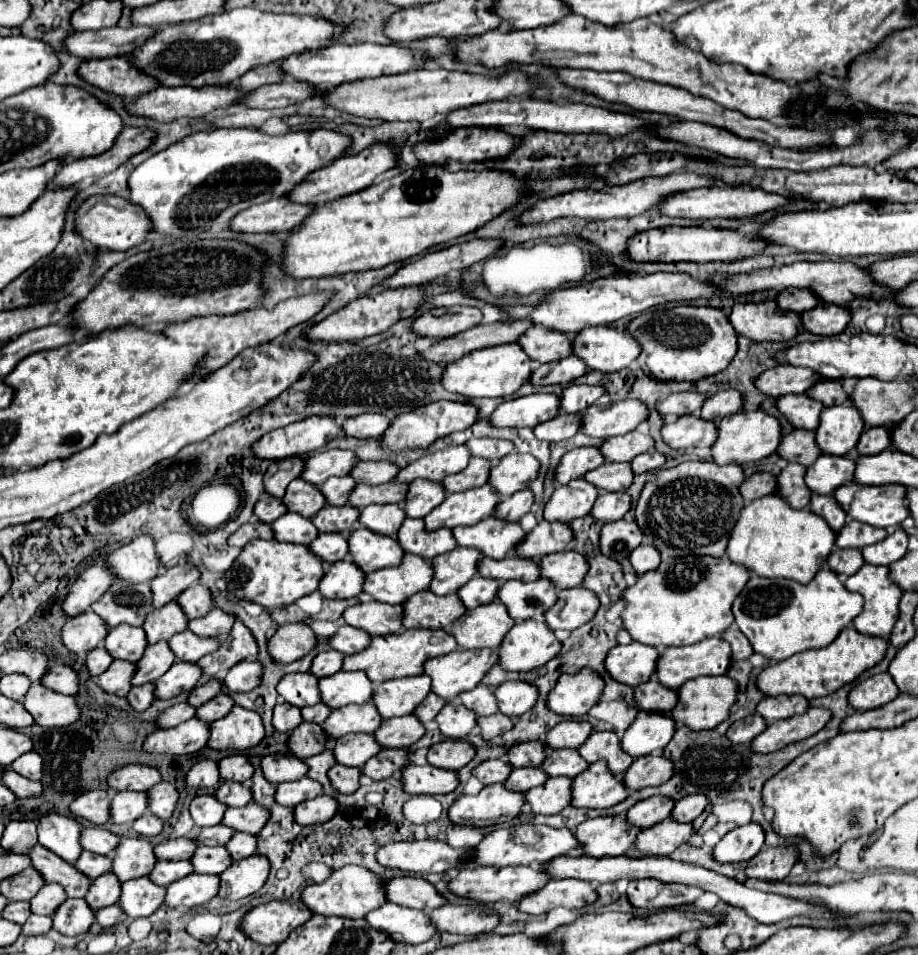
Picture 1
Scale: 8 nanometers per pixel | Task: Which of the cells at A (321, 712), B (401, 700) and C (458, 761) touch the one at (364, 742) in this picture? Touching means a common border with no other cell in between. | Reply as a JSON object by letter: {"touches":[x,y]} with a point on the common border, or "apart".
{"A":"apart","B":"apart","C":"apart"}

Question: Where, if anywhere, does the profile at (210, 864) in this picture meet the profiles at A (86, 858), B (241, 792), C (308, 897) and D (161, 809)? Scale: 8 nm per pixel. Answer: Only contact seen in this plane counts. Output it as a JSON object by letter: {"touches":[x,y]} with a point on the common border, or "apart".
{"A":"apart","B":"apart","C":"apart","D":"apart"}

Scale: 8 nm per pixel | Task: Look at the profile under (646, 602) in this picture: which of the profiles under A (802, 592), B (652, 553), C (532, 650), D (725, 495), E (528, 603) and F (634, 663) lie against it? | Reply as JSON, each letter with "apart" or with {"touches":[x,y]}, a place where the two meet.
{"A":{"touches":[735,599]},"B":{"touches":[653,569]},"C":"apart","D":{"touches":[695,555]},"E":"apart","F":{"touches":[646,644]}}

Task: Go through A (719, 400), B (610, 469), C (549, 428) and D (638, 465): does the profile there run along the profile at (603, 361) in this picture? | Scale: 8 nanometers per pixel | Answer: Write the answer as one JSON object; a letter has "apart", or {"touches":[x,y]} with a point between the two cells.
{"A":"apart","B":"apart","C":"apart","D":"apart"}

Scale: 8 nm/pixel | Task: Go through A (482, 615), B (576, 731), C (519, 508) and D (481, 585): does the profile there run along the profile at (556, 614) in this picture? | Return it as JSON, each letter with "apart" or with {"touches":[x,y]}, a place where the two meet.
{"A":"apart","B":"apart","C":"apart","D":"apart"}

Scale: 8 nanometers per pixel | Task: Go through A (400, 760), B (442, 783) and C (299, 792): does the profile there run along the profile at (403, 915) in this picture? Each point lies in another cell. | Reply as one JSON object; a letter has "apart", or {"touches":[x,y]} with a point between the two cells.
{"A":"apart","B":"apart","C":"apart"}

